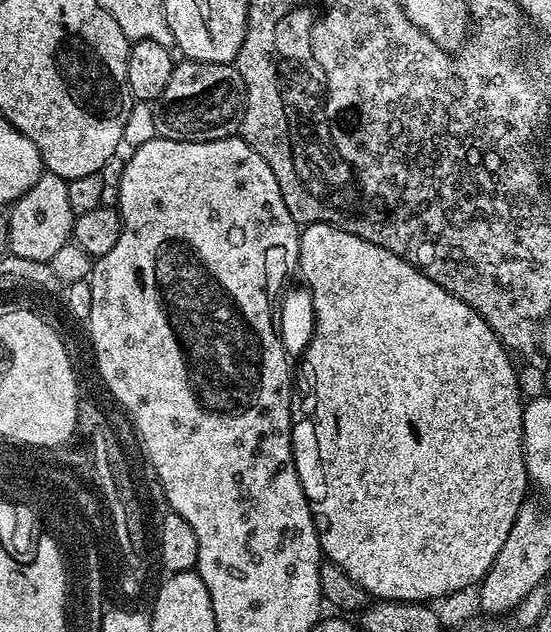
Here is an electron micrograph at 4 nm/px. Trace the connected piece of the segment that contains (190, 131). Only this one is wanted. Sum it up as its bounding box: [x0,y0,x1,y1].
[153,59,246,141]

